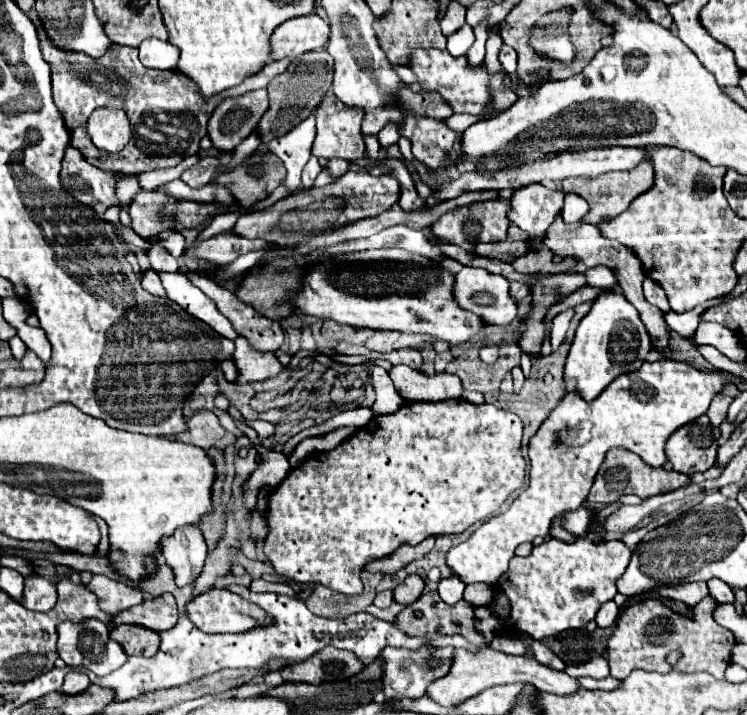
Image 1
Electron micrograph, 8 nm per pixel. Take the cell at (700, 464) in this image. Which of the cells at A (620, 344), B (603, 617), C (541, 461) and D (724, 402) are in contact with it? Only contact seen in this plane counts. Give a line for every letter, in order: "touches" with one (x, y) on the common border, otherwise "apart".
A: apart
B: apart
C: touches (673, 432)
D: touches (710, 421)

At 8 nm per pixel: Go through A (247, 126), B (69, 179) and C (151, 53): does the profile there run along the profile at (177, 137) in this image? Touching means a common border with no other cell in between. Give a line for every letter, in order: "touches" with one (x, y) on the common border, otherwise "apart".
A: touches (208, 119)
B: touches (89, 161)
C: touches (151, 67)

